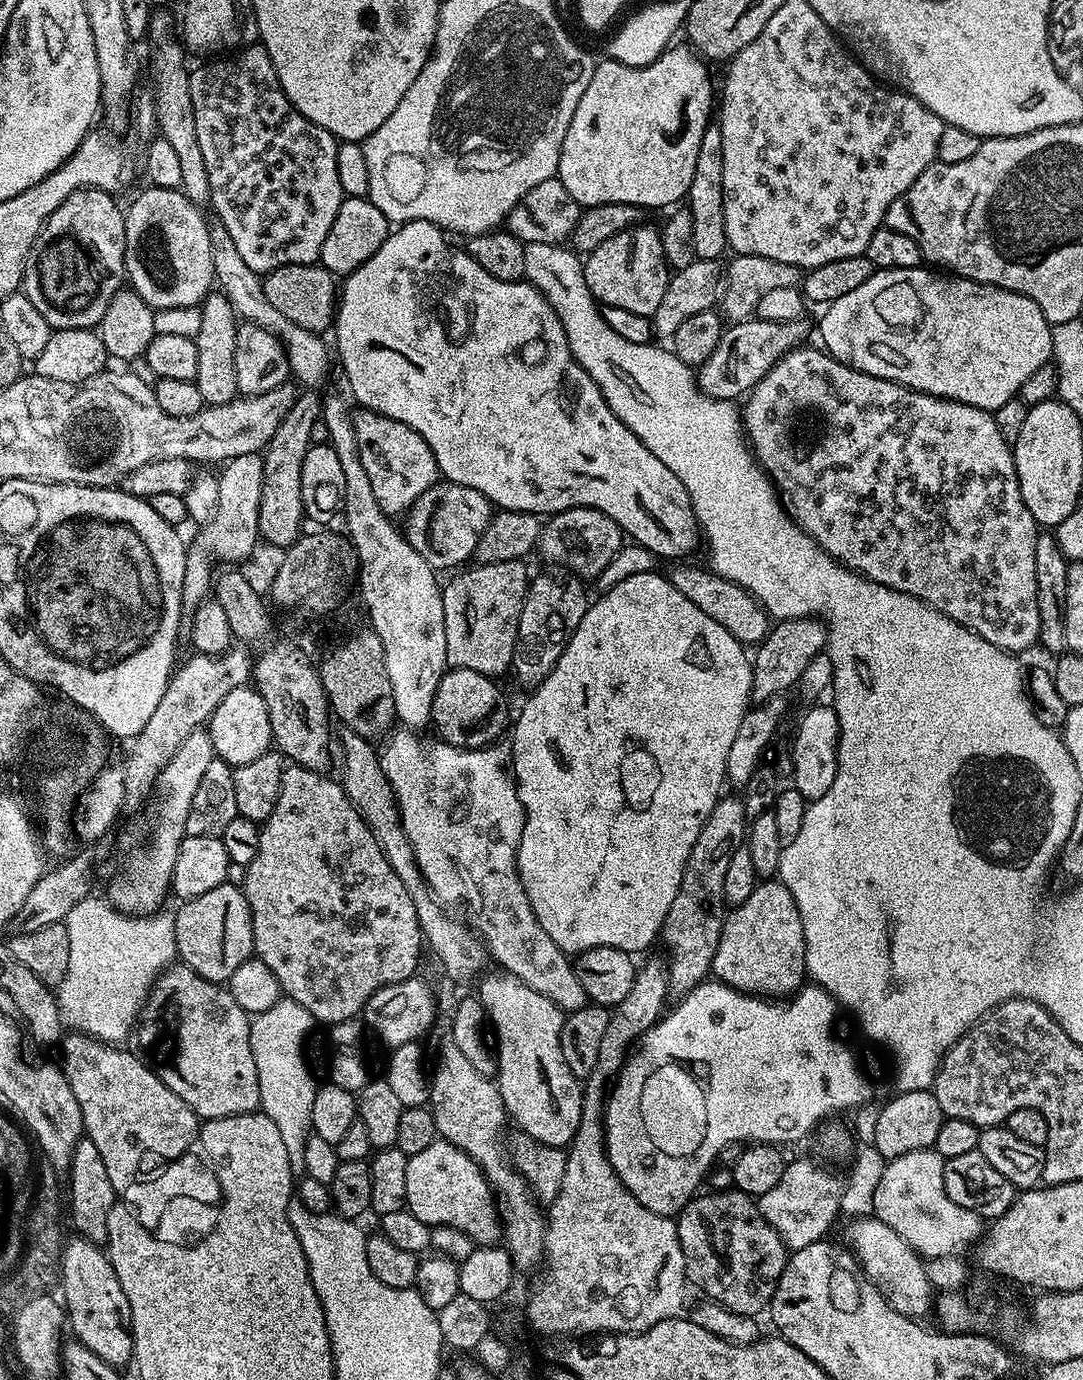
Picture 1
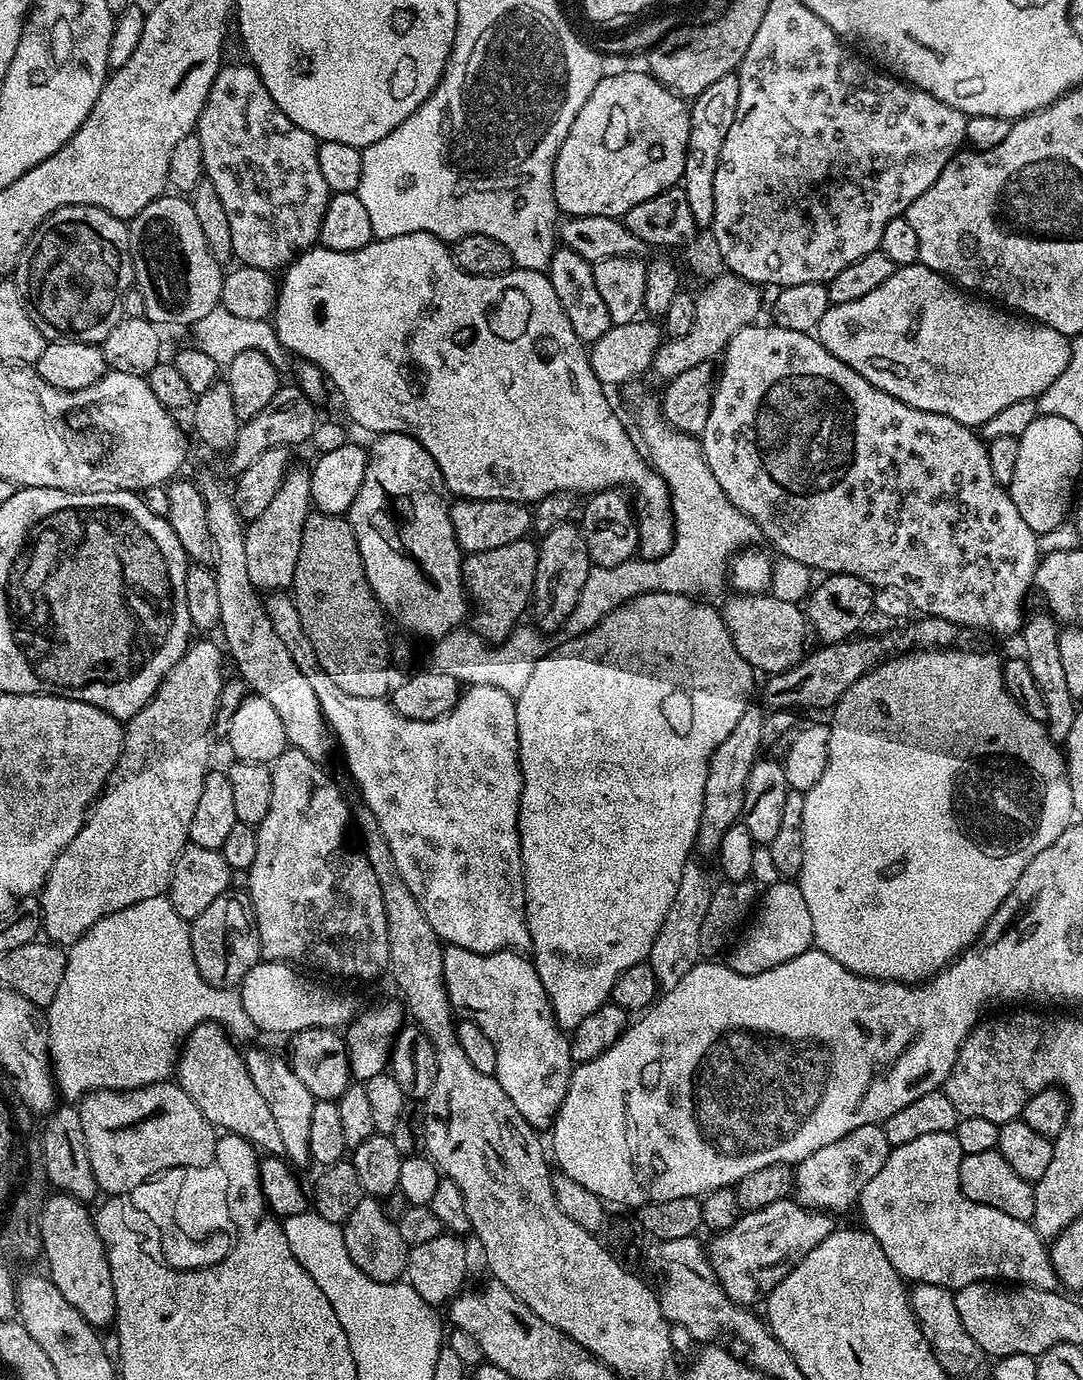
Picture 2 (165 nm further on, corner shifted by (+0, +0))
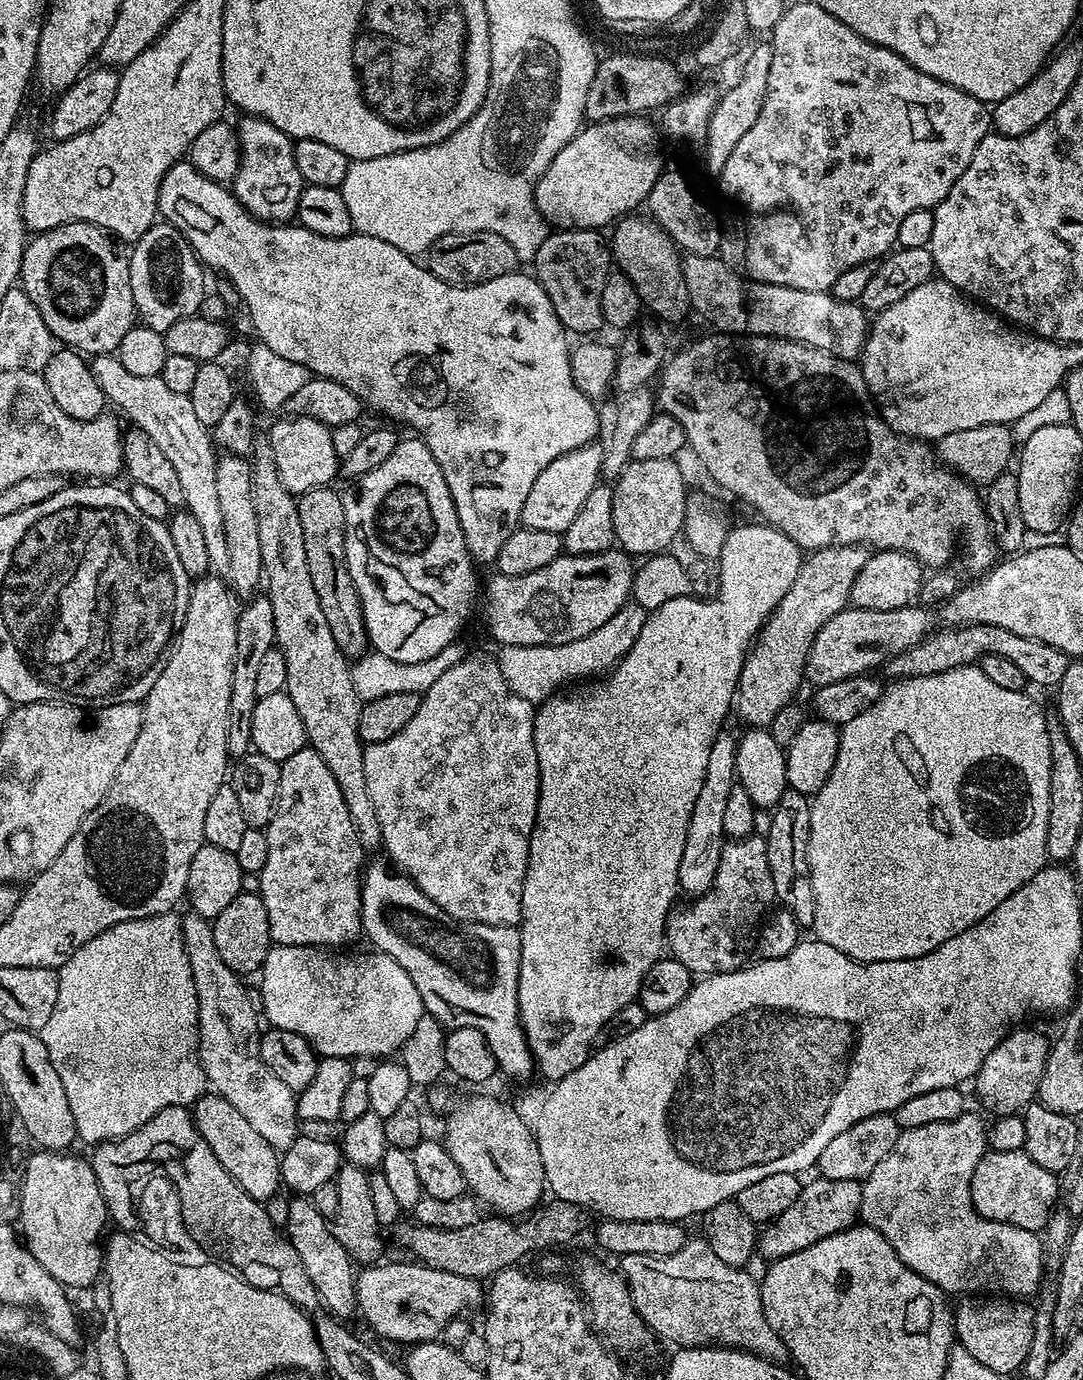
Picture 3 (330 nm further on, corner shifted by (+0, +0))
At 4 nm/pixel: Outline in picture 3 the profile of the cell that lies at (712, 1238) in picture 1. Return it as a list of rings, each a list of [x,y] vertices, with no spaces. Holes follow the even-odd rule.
[[[825,1176],[815,1179],[809,1184],[807,1181],[793,1205],[759,1233],[758,1252],[760,1256],[765,1256],[765,1261],[781,1260],[790,1254],[798,1254],[798,1250],[806,1250],[806,1246],[814,1246],[814,1242],[822,1242],[822,1238],[830,1238],[830,1234],[851,1228],[860,1220],[864,1189],[861,1181],[831,1180]]]

